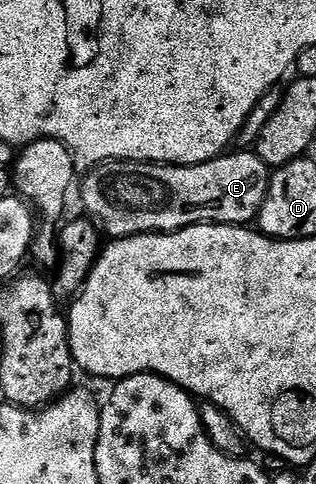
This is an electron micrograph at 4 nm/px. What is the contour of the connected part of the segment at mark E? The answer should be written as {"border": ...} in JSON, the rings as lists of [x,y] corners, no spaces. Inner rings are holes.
{"border":[[[238,149],[235,155],[223,153],[218,158],[192,165],[171,167],[164,163],[135,163],[111,161],[100,163],[85,172],[82,183],[82,207],[99,232],[110,234],[111,240],[127,235],[152,235],[160,231],[179,231],[194,223],[228,223],[250,225],[257,220],[270,188],[271,168],[253,150]]]}

